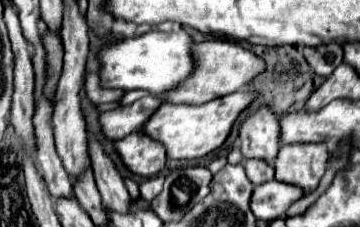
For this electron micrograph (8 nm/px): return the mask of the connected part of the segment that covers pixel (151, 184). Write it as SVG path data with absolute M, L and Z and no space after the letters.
M154 176L154 178L144 180L140 184L140 198L144 202L150 202L152 198L156 198L162 192L162 184L164 184L164 178L162 176Z

